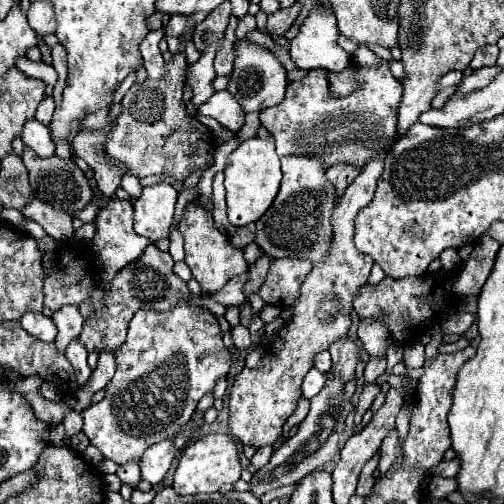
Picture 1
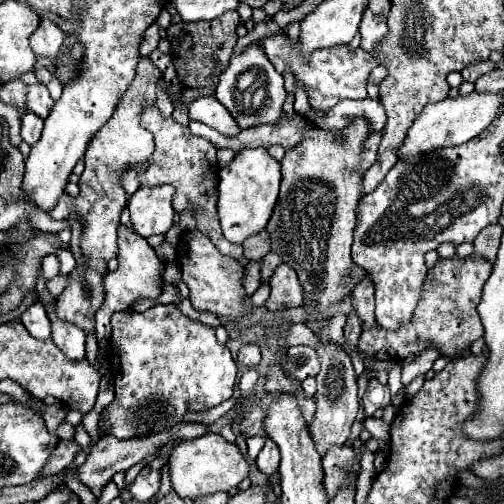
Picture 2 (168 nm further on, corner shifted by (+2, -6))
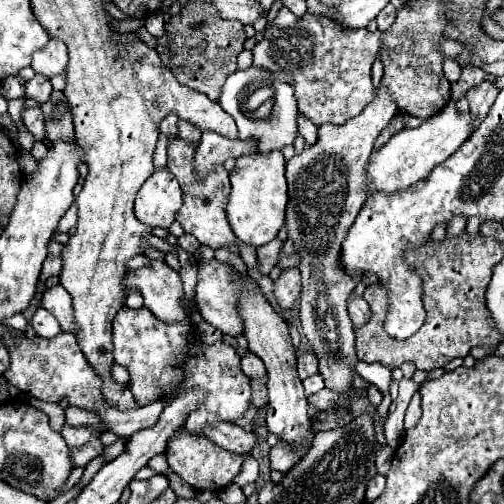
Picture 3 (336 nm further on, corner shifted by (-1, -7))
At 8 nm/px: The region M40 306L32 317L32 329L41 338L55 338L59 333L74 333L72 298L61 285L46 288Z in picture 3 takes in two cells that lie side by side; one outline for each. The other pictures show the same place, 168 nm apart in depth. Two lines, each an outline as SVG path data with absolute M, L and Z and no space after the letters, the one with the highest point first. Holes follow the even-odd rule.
M63 286L46 288L40 300L40 306L55 316L61 325L62 332L74 333L76 324L73 319L72 298Z
M42 307L37 308L35 314L33 314L31 326L37 336L47 339L55 338L62 331L55 316L52 316L51 312Z

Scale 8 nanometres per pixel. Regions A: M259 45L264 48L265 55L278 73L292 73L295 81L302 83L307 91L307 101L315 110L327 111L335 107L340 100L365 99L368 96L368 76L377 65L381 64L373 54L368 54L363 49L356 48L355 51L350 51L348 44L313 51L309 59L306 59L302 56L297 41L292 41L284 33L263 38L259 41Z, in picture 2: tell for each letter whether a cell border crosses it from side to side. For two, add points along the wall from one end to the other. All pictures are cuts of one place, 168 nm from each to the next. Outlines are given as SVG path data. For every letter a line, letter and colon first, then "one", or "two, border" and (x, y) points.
A: one

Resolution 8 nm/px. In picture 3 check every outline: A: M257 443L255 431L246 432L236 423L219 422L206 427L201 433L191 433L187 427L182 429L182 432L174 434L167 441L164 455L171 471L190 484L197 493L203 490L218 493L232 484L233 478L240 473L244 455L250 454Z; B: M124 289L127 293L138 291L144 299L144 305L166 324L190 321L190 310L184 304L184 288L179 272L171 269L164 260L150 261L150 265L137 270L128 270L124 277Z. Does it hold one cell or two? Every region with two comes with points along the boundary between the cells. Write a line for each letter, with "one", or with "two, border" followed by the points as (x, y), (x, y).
A: two, border (199, 435), (205, 435), (229, 451), (243, 455)
B: one

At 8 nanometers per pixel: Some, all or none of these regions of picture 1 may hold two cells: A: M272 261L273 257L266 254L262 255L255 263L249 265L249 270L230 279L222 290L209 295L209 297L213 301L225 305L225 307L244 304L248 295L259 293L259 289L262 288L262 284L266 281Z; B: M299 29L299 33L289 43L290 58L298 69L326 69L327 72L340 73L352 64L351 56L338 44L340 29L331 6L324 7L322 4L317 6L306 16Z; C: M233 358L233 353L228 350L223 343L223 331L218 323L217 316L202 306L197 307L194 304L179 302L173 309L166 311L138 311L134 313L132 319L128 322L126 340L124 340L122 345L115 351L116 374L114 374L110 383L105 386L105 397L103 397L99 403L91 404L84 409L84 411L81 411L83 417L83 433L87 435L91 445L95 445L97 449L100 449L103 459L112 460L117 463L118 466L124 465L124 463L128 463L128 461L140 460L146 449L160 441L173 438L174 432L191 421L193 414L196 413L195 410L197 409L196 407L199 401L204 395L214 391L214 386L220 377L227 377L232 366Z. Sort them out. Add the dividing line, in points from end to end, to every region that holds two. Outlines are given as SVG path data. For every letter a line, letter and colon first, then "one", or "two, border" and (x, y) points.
A: two, border (249, 270), (248, 279), (244, 285), (244, 292), (247, 295)
B: one
C: one

